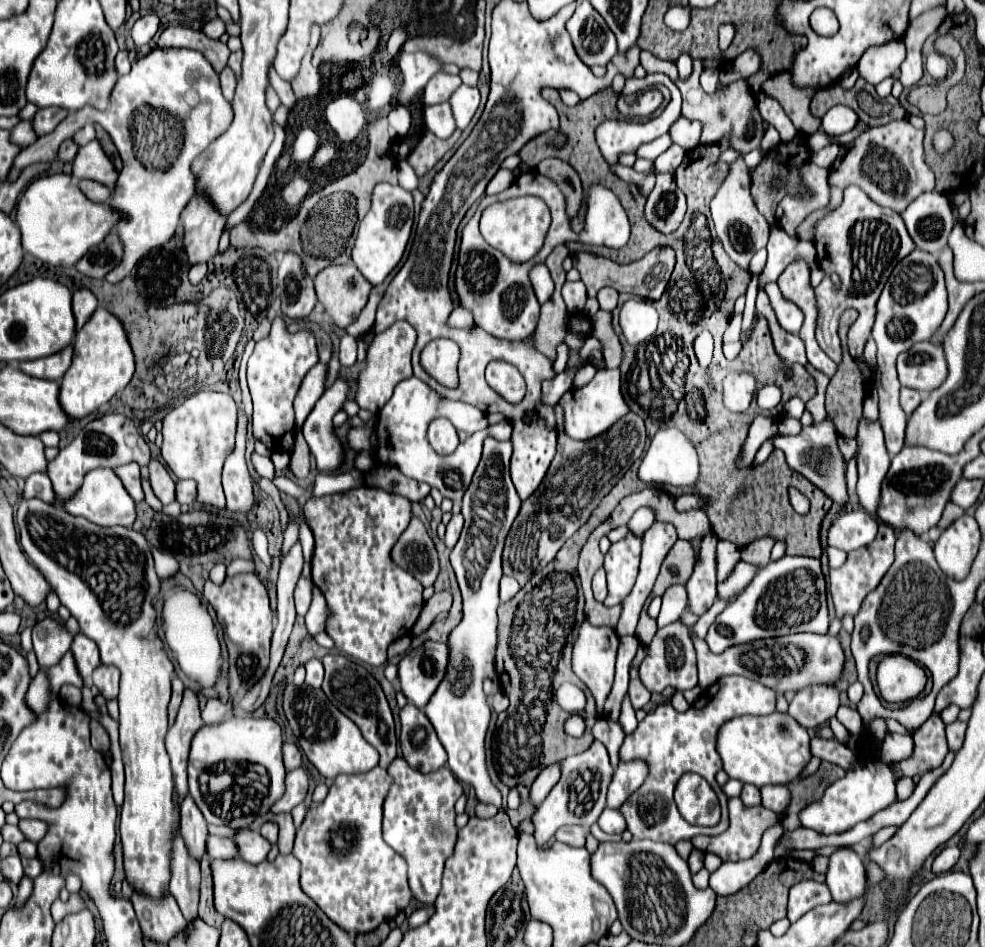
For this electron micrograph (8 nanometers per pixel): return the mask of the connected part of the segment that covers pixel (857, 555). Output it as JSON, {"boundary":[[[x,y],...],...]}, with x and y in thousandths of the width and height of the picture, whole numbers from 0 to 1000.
{"boundary":[[[892,551],[892,562],[888,570],[882,577],[876,577],[872,581],[866,581],[860,585],[860,591],[854,600],[842,602],[842,627],[846,631],[848,650],[856,655],[856,650],[866,650],[872,646],[878,629],[888,623],[896,610],[896,606],[907,596],[907,577],[909,577],[909,560],[901,555],[898,551]]]}

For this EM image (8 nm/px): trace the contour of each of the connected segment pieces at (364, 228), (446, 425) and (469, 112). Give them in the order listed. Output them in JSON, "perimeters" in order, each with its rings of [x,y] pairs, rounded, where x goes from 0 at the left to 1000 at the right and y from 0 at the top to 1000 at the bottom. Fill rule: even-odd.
{"perimeters":[[[[383,194],[377,207],[377,220],[362,241],[358,264],[356,264],[356,275],[364,283],[364,287],[373,294],[373,298],[377,298],[379,302],[387,300],[393,294],[393,289],[405,279],[413,253],[417,249],[417,241],[419,241],[417,203],[409,201],[407,196]]],[[[444,441],[436,448],[436,469],[444,479],[458,479],[466,471],[464,454],[454,441]]],[[[468,89],[468,91],[458,99],[456,110],[458,110],[460,122],[462,122],[462,127],[464,127],[464,135],[470,137],[470,135],[478,129],[480,120],[482,120],[484,114],[486,114],[486,95]]]]}

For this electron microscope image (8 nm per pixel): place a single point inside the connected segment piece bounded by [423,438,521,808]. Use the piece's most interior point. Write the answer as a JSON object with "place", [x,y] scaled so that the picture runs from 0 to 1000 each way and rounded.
{"place":[465,750]}

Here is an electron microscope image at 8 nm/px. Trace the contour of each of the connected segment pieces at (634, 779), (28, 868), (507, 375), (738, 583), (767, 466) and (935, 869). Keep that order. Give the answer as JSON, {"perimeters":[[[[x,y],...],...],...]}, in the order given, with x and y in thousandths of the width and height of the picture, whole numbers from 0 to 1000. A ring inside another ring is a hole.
{"perimeters":[[[[630,805],[616,834],[616,851],[630,853],[630,849],[651,830],[655,819],[657,819],[655,805]]],[[[23,906],[23,917],[25,917],[25,925],[36,929],[42,923],[42,910],[38,906]]],[[[503,380],[494,386],[496,408],[517,427],[527,427],[533,420],[533,401],[523,386],[511,380]]],[[[752,591],[752,596],[746,598],[746,602],[734,612],[734,615],[728,615],[728,627],[729,630],[741,636],[744,630],[748,630],[758,617],[762,612],[762,608],[766,608],[766,598],[764,596],[758,596]]],[[[736,460],[736,471],[730,467],[730,501],[732,501],[732,511],[728,511],[728,568],[732,570],[742,570],[750,579],[756,579],[758,574],[781,566],[785,570],[793,570],[799,574],[797,585],[801,587],[823,587],[831,589],[834,587],[834,577],[831,577],[831,555],[838,545],[838,541],[844,536],[844,528],[827,515],[821,507],[811,503],[807,496],[803,496],[797,488],[795,477],[783,477],[781,486],[773,490],[771,494],[758,494],[758,496],[748,496],[746,494],[746,484],[750,479],[752,467],[748,465],[742,467],[740,460]],[[801,513],[809,515],[813,522],[817,522],[823,530],[823,539],[817,543],[809,543],[805,534],[801,532]],[[748,515],[756,515],[756,522],[752,522],[748,528],[744,528]]],[[[959,893],[947,908],[947,914],[945,914],[945,921],[947,923],[957,923],[957,921],[963,921],[972,908],[974,908],[974,895],[972,893]]]]}

